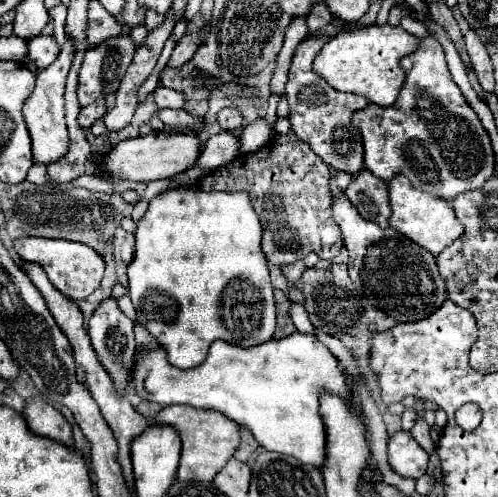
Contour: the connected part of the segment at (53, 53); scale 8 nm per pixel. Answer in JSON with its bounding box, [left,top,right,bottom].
[25,36,59,68]

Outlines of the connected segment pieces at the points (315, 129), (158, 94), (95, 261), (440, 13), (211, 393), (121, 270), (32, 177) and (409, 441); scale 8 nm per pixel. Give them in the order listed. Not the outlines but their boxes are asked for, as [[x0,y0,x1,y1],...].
[[285,36,369,174],[155,86,187,110],[13,238,105,300],[429,2,473,68],[133,332,355,470],[113,228,135,288],[27,164,53,184],[389,432,429,478]]

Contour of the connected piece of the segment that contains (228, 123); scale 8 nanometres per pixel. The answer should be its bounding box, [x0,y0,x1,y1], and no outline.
[217,108,243,132]

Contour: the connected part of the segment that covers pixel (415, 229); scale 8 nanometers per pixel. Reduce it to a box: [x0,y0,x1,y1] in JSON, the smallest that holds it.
[389,174,463,256]

